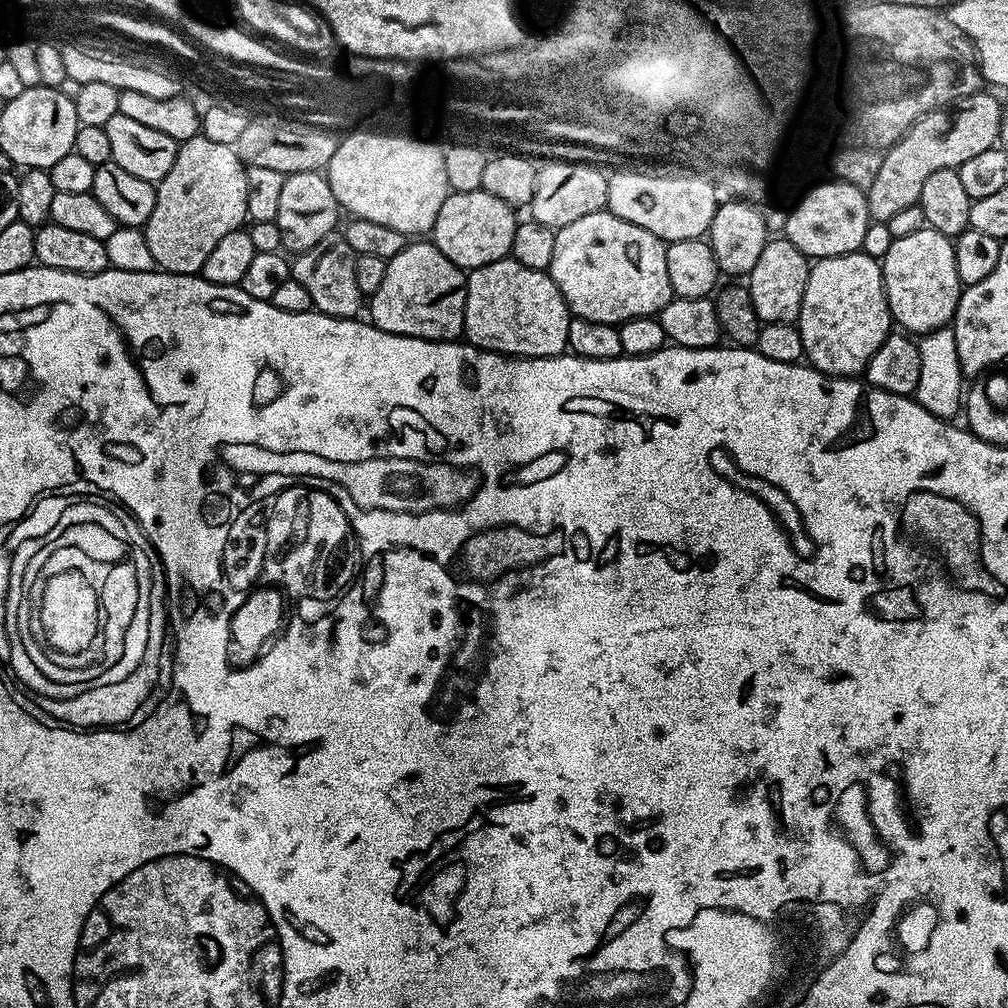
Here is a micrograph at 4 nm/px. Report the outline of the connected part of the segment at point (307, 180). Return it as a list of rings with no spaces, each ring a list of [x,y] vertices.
[[[323,171],[299,172],[284,177],[275,221],[282,234],[284,248],[289,253],[299,254],[310,250],[310,246],[318,246],[322,238],[337,231],[341,223],[340,216],[342,217],[340,203],[338,198],[334,198],[334,190],[330,190],[330,182]]]

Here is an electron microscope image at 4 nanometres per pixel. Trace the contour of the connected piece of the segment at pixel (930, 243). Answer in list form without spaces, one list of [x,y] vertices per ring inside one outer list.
[[[924,227],[922,230],[917,230],[915,234],[906,234],[906,238],[898,238],[893,240],[890,250],[886,250],[882,267],[884,270],[884,293],[888,299],[888,309],[892,311],[892,319],[905,333],[908,334],[923,334],[925,332],[933,332],[939,328],[947,328],[952,323],[952,315],[956,313],[956,307],[960,301],[960,294],[962,285],[958,278],[958,266],[954,262],[954,250],[956,249],[955,243],[949,237],[943,236],[938,230],[930,227]]]

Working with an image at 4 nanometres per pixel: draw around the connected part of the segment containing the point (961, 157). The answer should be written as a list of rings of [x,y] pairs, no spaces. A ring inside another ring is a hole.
[[[988,90],[976,91],[951,106],[926,113],[883,153],[882,166],[866,189],[869,217],[876,222],[887,222],[894,214],[906,210],[906,206],[920,203],[922,185],[930,174],[947,168],[958,170],[962,162],[982,154],[982,150],[997,147],[1005,114],[1006,108],[1000,105],[999,98],[991,96]]]

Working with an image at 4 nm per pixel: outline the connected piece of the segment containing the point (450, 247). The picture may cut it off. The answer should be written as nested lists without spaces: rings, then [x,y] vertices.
[[[483,190],[449,191],[442,202],[442,210],[438,210],[436,225],[431,230],[431,243],[461,270],[471,270],[486,266],[490,262],[498,262],[512,251],[514,230],[518,223],[516,212],[517,209],[513,205],[502,202],[502,198],[494,198],[494,194]]]

